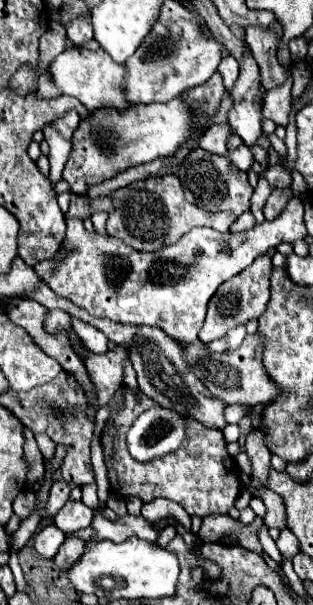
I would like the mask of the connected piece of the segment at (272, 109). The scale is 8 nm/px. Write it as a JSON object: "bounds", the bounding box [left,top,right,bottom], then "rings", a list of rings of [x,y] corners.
{"bounds":[261,77,292,127],"rings":[[[290,77],[284,83],[284,87],[278,89],[278,93],[274,93],[274,91],[266,93],[261,87],[262,97],[264,97],[264,109],[262,109],[264,117],[272,119],[280,127],[288,125],[288,113],[290,113],[290,107],[292,107],[290,89],[292,89],[292,79]]]}

